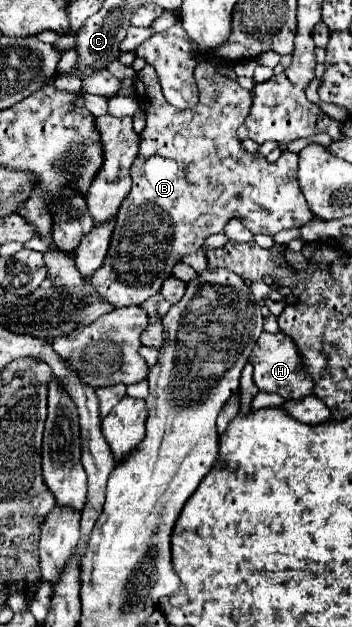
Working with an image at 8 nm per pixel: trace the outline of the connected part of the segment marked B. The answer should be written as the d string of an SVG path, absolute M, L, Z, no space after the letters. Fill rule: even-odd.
M205 64L195 68L193 76L201 92L199 104L189 110L177 110L165 100L155 68L145 66L135 76L135 98L147 114L147 126L141 134L139 156L135 158L131 170L133 188L119 208L105 262L91 276L93 288L99 288L99 292L103 292L103 296L107 296L107 300L111 300L111 304L115 304L117 308L141 304L157 294L163 280L171 276L171 268L181 262L181 256L199 250L205 238L209 238L211 234L223 234L231 218L239 218L253 234L269 236L281 230L301 228L313 218L307 202L303 200L303 194L299 192L297 154L285 150L275 164L267 162L267 158L261 154L249 154L237 138L237 128L245 122L251 110L251 94L249 90L243 90L233 78L219 78L213 74L213 68L207 68ZM119 246L129 256L121 258Z

